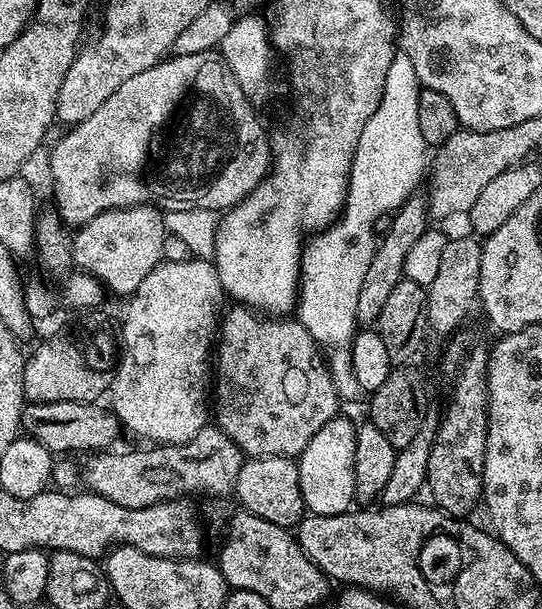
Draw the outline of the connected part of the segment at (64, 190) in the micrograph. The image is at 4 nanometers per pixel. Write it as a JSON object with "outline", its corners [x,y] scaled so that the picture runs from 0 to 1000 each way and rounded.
{"outline":[[[397,87],[360,89],[358,92],[304,94],[303,100],[279,108],[269,118],[255,118],[255,125],[240,125],[181,184],[173,184],[159,197],[138,202],[127,220],[118,220],[103,233],[96,255],[89,259],[89,286],[96,291],[96,319],[100,337],[111,348],[111,360],[127,374],[157,371],[166,361],[197,345],[234,345],[240,338],[269,338],[286,335],[290,340],[312,345],[389,345],[419,348],[437,338],[478,299],[494,291],[496,278],[506,264],[496,222],[487,220],[487,207],[472,195],[467,169],[446,151],[446,144],[421,117],[411,95]]]}

